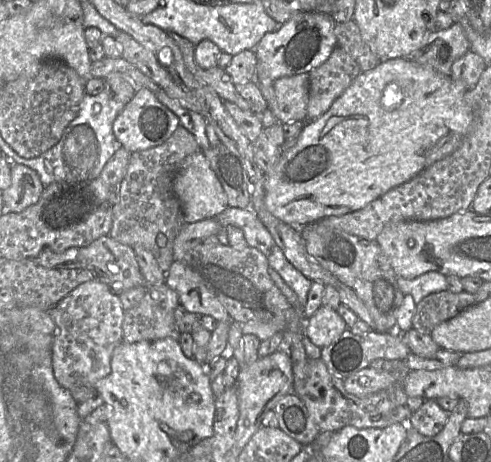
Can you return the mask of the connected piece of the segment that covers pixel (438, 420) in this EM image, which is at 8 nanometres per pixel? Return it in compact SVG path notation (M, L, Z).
M425 400L423 405L412 413L407 425L424 436L432 437L443 430L449 415L436 400Z

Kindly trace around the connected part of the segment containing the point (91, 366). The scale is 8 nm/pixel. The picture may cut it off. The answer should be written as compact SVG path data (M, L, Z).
M94 279L76 287L49 312L55 323L52 344L54 375L79 404L97 395L96 383L111 372L113 351L123 341L125 310L119 295Z

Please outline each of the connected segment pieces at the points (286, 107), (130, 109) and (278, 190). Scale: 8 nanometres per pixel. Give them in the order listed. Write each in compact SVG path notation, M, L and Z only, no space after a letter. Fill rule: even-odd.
M301 73L274 81L273 90L278 104L277 120L282 123L307 120L310 76Z
M141 88L114 120L113 134L121 147L134 153L164 143L179 126L179 118L164 106L152 91Z
M408 58L382 61L373 70L362 72L326 113L304 125L296 143L283 151L274 168L265 174L267 210L291 226L304 227L330 216L362 209L389 190L408 182L451 154L469 131L474 113L464 100L466 91L463 84L451 76Z

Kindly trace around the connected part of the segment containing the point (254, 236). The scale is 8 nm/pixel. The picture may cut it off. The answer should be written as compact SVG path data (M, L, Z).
M227 207L222 213L214 217L221 226L229 225L240 228L250 247L258 249L268 257L276 245L269 231L251 209Z

